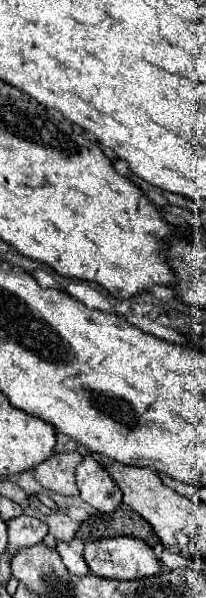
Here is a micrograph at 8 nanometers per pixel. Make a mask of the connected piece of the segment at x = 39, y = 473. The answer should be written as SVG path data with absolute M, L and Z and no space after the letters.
M54 453L50 459L42 461L34 469L36 481L60 495L78 495L78 487L74 483L74 469L80 463L80 453Z

